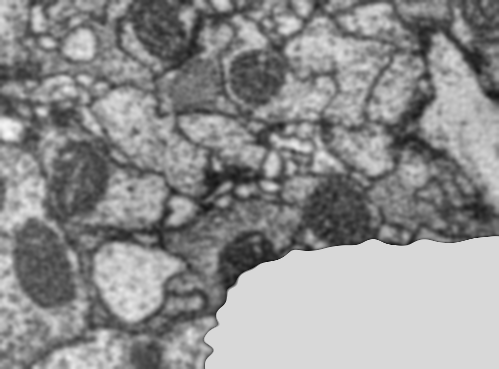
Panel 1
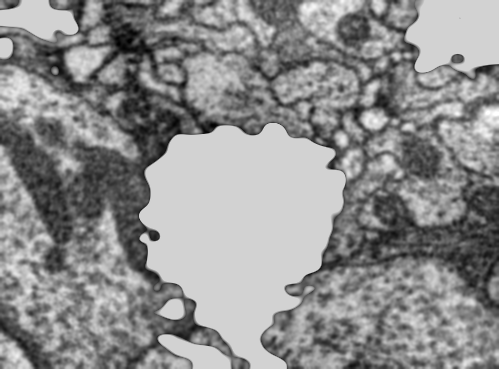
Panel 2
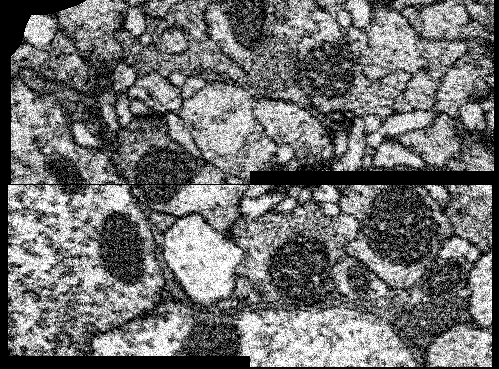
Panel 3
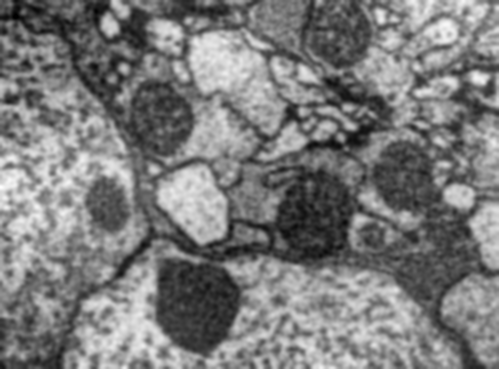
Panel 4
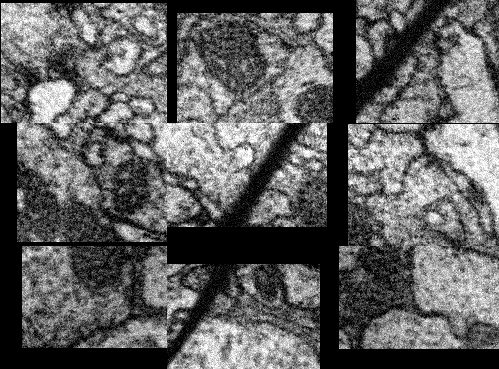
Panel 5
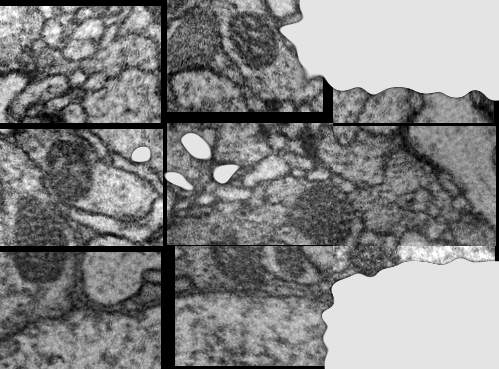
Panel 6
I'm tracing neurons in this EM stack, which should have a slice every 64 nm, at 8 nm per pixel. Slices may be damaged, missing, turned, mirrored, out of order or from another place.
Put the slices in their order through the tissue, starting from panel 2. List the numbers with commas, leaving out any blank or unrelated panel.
2, 5, 6, 1, 3, 4

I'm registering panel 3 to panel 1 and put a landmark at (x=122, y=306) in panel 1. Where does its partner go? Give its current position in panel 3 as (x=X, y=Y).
(x=193, y=291)

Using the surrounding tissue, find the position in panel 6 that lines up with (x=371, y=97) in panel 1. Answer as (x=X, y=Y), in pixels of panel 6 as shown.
(x=362, y=107)

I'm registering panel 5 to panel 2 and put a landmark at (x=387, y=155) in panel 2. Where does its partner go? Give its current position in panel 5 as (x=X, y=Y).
(x=286, y=194)

